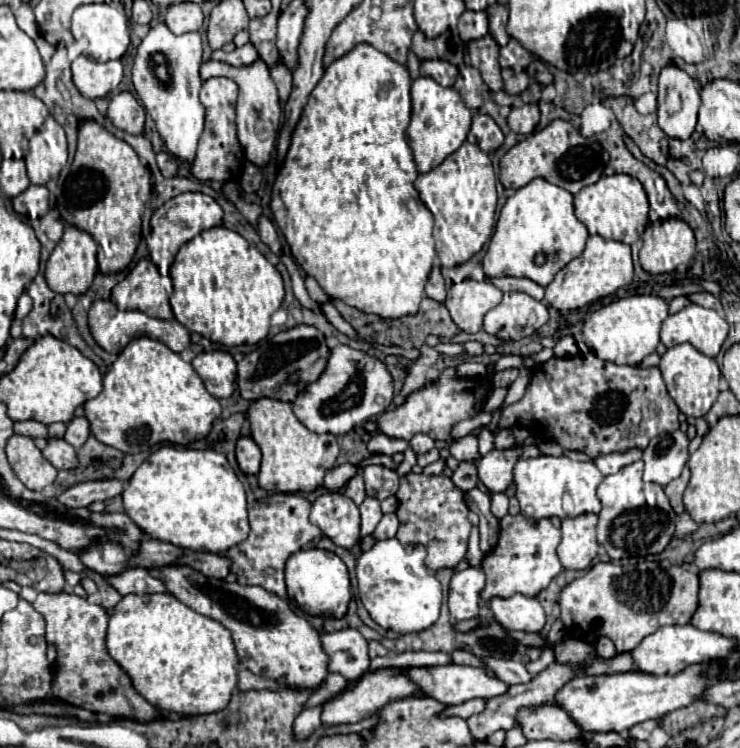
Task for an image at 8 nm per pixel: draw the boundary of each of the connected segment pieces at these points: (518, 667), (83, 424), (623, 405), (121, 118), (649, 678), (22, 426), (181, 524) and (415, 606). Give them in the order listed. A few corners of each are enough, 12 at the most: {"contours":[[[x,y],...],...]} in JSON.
{"contours":[[[482,658],[502,682],[532,680],[524,664],[514,660]],[[74,418],[64,440],[78,450],[90,436],[88,420]],[[552,358],[500,428],[592,458],[678,430],[658,368]],[[130,92],[110,100],[106,117],[128,134],[144,132],[142,104]],[[704,664],[676,676],[576,676],[556,706],[586,732],[626,732],[700,698]],[[36,420],[14,422],[14,432],[46,438],[48,426]],[[164,446],[128,480],[154,540],[226,552],[246,492],[224,454]],[[398,538],[356,564],[358,596],[384,630],[430,628],[442,588]]]}

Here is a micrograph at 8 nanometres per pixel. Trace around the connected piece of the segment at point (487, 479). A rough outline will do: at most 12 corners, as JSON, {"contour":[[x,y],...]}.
{"contour":[[536,446],[492,450],[478,462],[478,474],[492,492],[512,484],[518,458],[542,454]]}

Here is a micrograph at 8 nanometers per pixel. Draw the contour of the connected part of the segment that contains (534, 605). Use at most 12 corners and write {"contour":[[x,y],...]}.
{"contour":[[522,594],[492,598],[494,620],[506,630],[540,632],[546,612]]}

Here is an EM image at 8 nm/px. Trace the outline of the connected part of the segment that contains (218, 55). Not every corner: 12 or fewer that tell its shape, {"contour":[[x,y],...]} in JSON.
{"contour":[[250,42],[226,54],[214,50],[212,60],[230,66],[248,66],[258,58]]}

